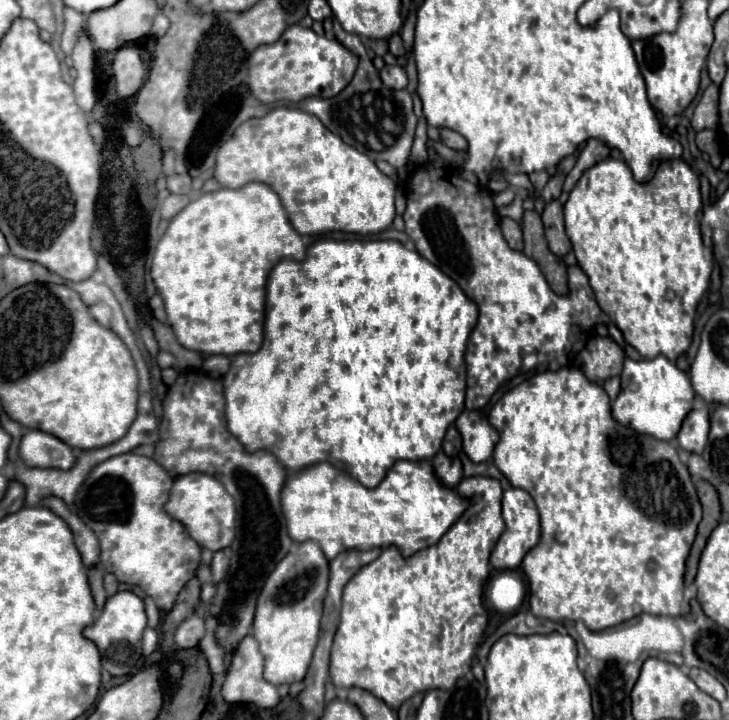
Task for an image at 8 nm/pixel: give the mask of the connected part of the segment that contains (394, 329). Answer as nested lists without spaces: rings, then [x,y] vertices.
[[[322,238],[308,248],[308,258],[302,262],[282,260],[274,266],[268,278],[266,292],[266,324],[264,344],[256,354],[236,354],[230,370],[222,378],[225,399],[224,415],[228,430],[248,450],[268,450],[288,472],[300,472],[318,462],[330,462],[332,466],[348,472],[366,488],[376,488],[384,480],[388,468],[396,460],[428,460],[442,448],[444,430],[460,416],[466,394],[466,364],[464,352],[468,336],[478,320],[476,304],[460,290],[460,286],[448,278],[440,268],[424,260],[418,252],[404,248],[396,240],[332,240]]]

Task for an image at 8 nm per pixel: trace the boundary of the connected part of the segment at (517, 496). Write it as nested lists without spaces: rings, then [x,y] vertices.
[[[510,488],[510,490],[504,492],[504,498],[502,498],[502,516],[504,516],[504,522],[506,522],[506,530],[492,550],[490,564],[496,570],[516,570],[520,566],[522,558],[526,556],[526,552],[532,550],[540,540],[538,510],[536,510],[536,504],[534,504],[532,496],[526,490]]]

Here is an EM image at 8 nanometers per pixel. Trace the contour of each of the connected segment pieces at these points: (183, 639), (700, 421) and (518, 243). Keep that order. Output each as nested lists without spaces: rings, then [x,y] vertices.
[[[198,614],[182,620],[174,630],[174,648],[194,648],[204,636],[204,618]]]
[[[692,410],[680,432],[678,432],[678,446],[690,454],[700,454],[708,440],[708,410]]]
[[[502,220],[500,226],[502,226],[502,236],[504,236],[504,240],[508,242],[508,246],[510,246],[512,250],[522,250],[524,244],[522,244],[520,224],[514,222],[514,220]]]

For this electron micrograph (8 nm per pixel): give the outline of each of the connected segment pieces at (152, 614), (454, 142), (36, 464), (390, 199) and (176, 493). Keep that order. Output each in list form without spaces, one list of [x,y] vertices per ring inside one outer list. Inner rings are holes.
[[[150,596],[144,598],[144,604],[146,604],[146,616],[148,616],[148,626],[150,628],[156,628],[160,624],[160,610],[156,608],[154,600]]]
[[[442,128],[440,130],[440,140],[442,140],[442,144],[446,144],[452,150],[466,150],[466,140],[458,132],[454,132],[454,130]]]
[[[30,430],[24,434],[20,442],[20,458],[30,468],[68,470],[72,468],[72,464],[76,464],[74,450],[68,444],[40,430]]]
[[[290,106],[240,124],[216,156],[214,178],[224,188],[242,188],[248,182],[268,184],[280,196],[298,234],[380,234],[392,226],[396,216],[396,182],[382,174],[368,156],[328,132],[316,116]]]
[[[200,472],[178,476],[174,486],[172,486],[170,500],[164,508],[174,520],[178,520],[186,526],[186,532],[202,548],[208,548],[208,550],[216,552],[216,550],[222,550],[222,548],[230,546],[230,542],[234,538],[236,506],[234,506],[232,496],[226,494],[224,486],[216,478],[212,478],[208,474],[200,474]]]

